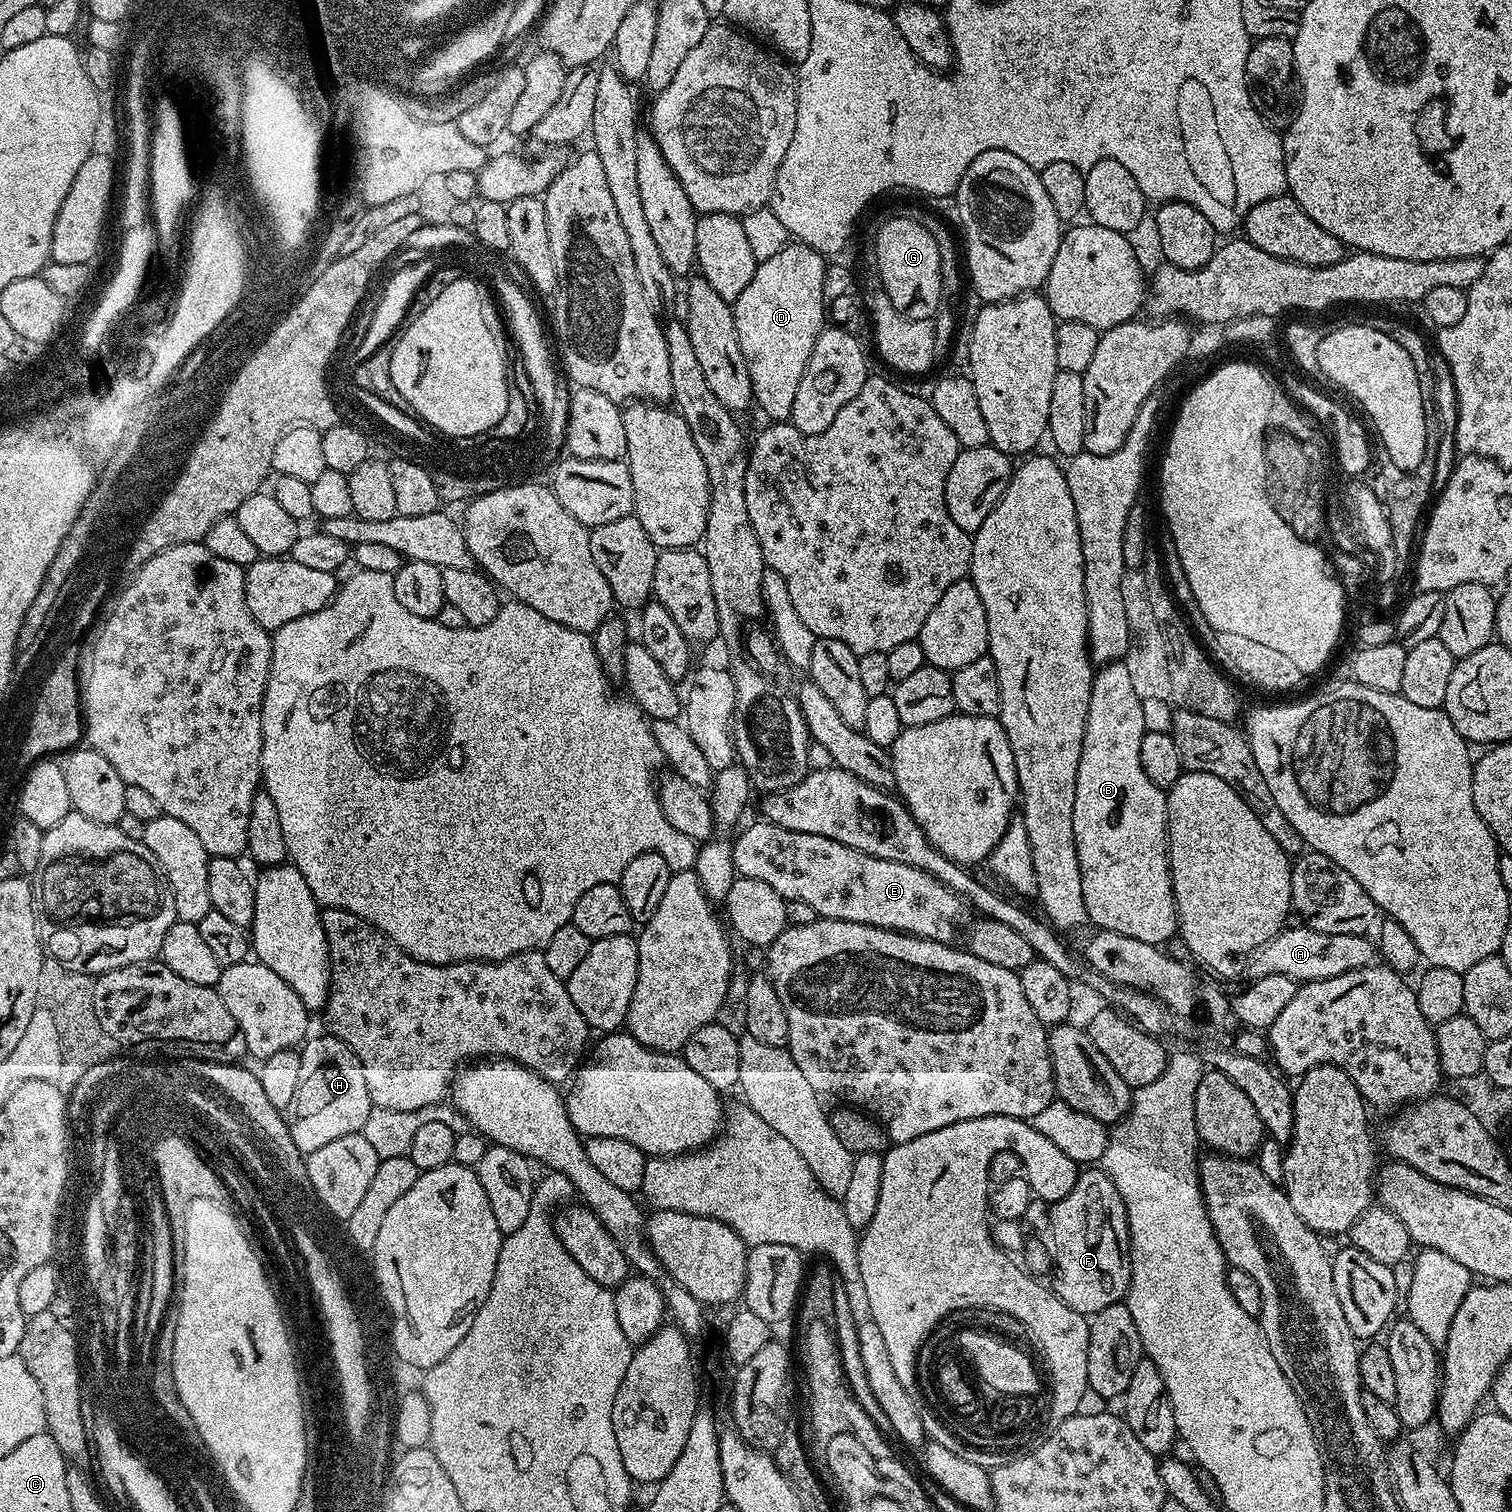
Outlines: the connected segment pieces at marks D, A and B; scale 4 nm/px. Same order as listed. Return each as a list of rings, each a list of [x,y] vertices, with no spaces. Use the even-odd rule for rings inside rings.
[[[789,242],[772,258],[757,263],[750,286],[732,304],[734,330],[738,330],[742,358],[746,358],[752,399],[769,421],[791,421],[798,382],[802,382],[806,362],[810,362],[810,354],[826,327],[822,302],[825,267],[825,257],[819,252],[805,244]]]
[[[1307,926],[1300,928],[1285,927],[1270,942],[1257,948],[1248,958],[1246,976],[1249,981],[1270,978],[1272,974],[1286,974],[1286,978],[1297,982],[1309,980],[1329,980],[1338,978],[1350,970],[1368,968],[1377,963],[1378,948],[1368,941],[1367,935],[1358,934],[1322,934]]]
[[[1117,662],[1114,664],[1103,665],[1093,675],[1092,678],[1092,693],[1090,694],[1090,710],[1088,711],[1088,717],[1086,718],[1086,730],[1084,731],[1084,737],[1082,738],[1082,754],[1080,755],[1080,761],[1078,762],[1078,778],[1076,779],[1076,789],[1074,790],[1074,842],[1076,843],[1076,849],[1078,850],[1078,866],[1080,867],[1080,873],[1082,874],[1082,898],[1086,902],[1086,914],[1089,921],[1095,925],[1097,929],[1105,928],[1106,930],[1114,930],[1114,934],[1126,934],[1126,938],[1138,938],[1138,942],[1150,942],[1154,946],[1167,945],[1167,940],[1171,936],[1175,937],[1178,932],[1178,925],[1176,922],[1176,903],[1174,902],[1174,894],[1172,893],[1172,871],[1168,865],[1168,798],[1165,789],[1154,786],[1154,782],[1150,782],[1150,778],[1146,778],[1146,770],[1142,770],[1142,757],[1138,755],[1142,751],[1142,738],[1145,734],[1145,728],[1143,724],[1143,702],[1138,696],[1137,691],[1134,690],[1133,680],[1131,680],[1129,671],[1124,662]]]

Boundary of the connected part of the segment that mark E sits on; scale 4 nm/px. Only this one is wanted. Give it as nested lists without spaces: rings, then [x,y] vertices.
[[[769,822],[761,823],[750,825],[740,837],[735,837],[732,857],[739,875],[767,882],[772,889],[778,890],[778,894],[782,894],[784,900],[807,902],[816,911],[817,917],[825,920],[862,922],[895,932],[909,932],[911,936],[937,940],[939,944],[951,945],[955,941],[952,939],[956,936],[960,915],[966,909],[965,901],[930,873],[900,862],[871,857],[870,854],[851,849],[850,846],[819,834],[799,833]]]

